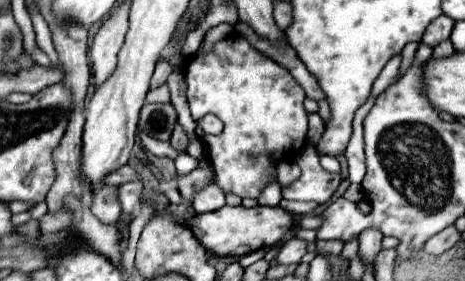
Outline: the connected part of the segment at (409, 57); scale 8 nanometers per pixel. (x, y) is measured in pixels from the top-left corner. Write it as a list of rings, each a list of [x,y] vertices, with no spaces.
[[[416,42],[408,43],[403,48],[403,50],[401,52],[403,62],[399,69],[399,78],[403,75],[403,73],[405,73],[405,68],[408,68],[411,65],[411,63],[415,57],[415,52],[416,52],[417,48],[418,48],[418,43],[416,43]]]

